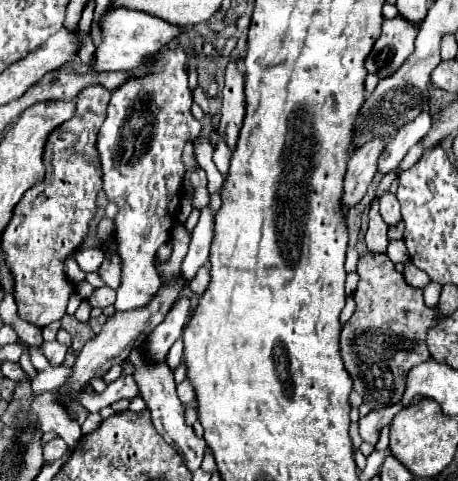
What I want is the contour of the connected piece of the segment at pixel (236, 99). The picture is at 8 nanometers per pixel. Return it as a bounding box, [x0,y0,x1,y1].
[218,62,244,150]

